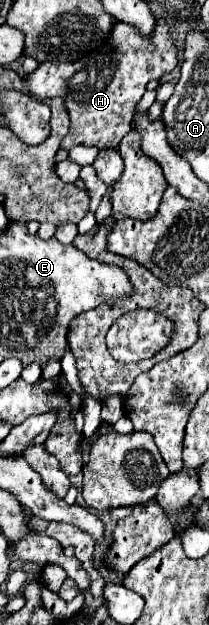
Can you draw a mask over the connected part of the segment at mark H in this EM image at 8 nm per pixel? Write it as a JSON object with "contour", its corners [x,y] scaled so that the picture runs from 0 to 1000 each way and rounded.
{"contour":[[[746,29],[746,48],[708,61],[679,61],[651,42],[545,35],[545,48],[526,48],[517,67],[459,77],[450,86],[402,90],[364,99],[211,99],[172,115],[134,118],[134,138],[153,154],[191,160],[258,157],[258,154],[297,154],[316,160],[316,176],[335,182],[335,211],[306,221],[306,240],[335,240],[354,230],[459,234],[459,237],[498,237],[498,234],[555,237],[565,227],[632,208],[622,195],[641,189],[651,166],[699,147],[699,134],[718,128],[775,128],[785,122],[804,122],[852,102],[842,86],[852,80],[813,61],[804,38],[785,29]]]}

